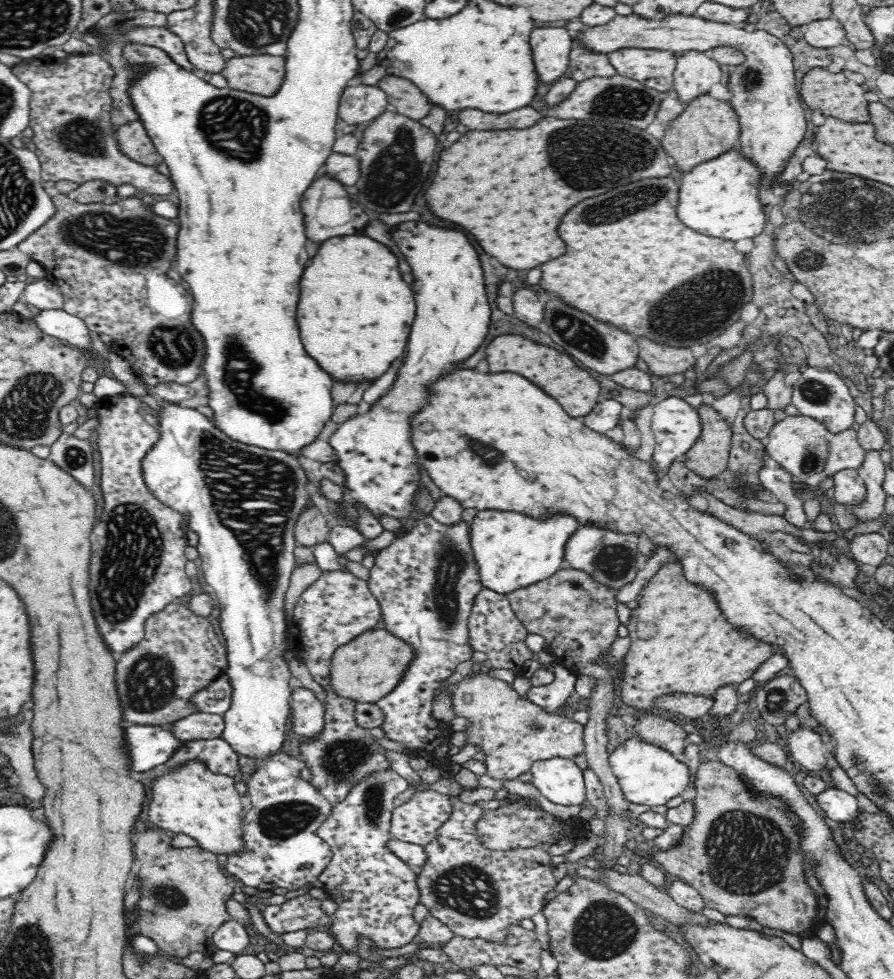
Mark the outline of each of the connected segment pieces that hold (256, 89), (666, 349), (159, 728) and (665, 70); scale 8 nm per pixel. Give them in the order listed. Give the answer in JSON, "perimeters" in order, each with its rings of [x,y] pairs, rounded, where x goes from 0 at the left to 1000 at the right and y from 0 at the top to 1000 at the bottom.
{"perimeters":[[[[265,57],[252,63],[247,74],[260,92],[298,100],[308,97],[319,79],[318,57]]],[[[714,345],[715,366],[725,373],[726,380],[736,386],[764,382],[780,372],[779,364],[772,355],[752,355],[745,352]]],[[[196,737],[181,741],[143,740],[141,759],[148,773],[148,788],[161,789],[182,781],[196,766],[204,762],[204,755],[195,749]]],[[[698,49],[680,54],[679,58],[696,78],[708,80],[736,94],[753,90],[757,56],[751,52]]]]}

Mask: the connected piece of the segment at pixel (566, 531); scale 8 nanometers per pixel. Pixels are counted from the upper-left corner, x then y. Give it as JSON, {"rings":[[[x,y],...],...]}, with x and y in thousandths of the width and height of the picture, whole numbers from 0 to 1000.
{"rings":[[[539,521],[525,536],[525,553],[540,601],[557,607],[600,597],[631,580],[631,559],[648,535],[634,525],[615,525],[613,531],[597,531],[577,522]]]}

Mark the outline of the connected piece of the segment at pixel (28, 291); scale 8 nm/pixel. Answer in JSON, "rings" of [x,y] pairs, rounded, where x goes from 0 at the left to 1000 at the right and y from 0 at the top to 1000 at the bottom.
{"rings":[[[51,286],[29,290],[22,303],[46,318],[69,317],[72,313],[69,297],[63,290]]]}

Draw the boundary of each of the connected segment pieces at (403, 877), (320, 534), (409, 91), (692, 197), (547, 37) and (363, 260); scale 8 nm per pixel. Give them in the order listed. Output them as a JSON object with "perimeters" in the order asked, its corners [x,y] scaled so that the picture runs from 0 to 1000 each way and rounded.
{"perimeters":[[[[425,785],[406,793],[387,812],[383,819],[371,825],[371,831],[353,848],[353,853],[368,862],[371,867],[371,879],[362,892],[356,895],[367,915],[378,922],[378,928],[371,934],[371,954],[377,959],[380,971],[398,971],[399,955],[407,954],[427,968],[445,968],[468,961],[468,943],[461,939],[461,930],[469,922],[469,909],[465,905],[465,891],[461,890],[445,874],[441,874],[432,865],[436,855],[436,840],[441,816],[450,813],[456,799],[438,785]]],[[[352,517],[340,521],[330,535],[329,547],[336,558],[353,558],[366,553],[367,535]]],[[[432,77],[421,86],[425,92],[433,96],[433,103],[441,108],[446,116],[470,123],[479,116],[481,105],[472,98],[464,88],[456,82],[445,80],[443,77]]],[[[812,155],[783,166],[773,175],[764,177],[760,184],[758,212],[756,219],[761,227],[781,239],[792,239],[796,243],[809,243],[823,248],[832,243],[843,243],[852,239],[857,229],[856,219],[848,207],[847,172],[829,159],[829,155]]],[[[631,28],[595,31],[593,47],[604,88],[615,88],[630,80],[636,67],[636,53],[642,47],[638,33]]],[[[409,241],[371,243],[342,274],[336,292],[338,351],[372,389],[400,394],[421,391],[454,360],[465,308],[459,292],[447,284],[445,266],[425,247]]]]}

